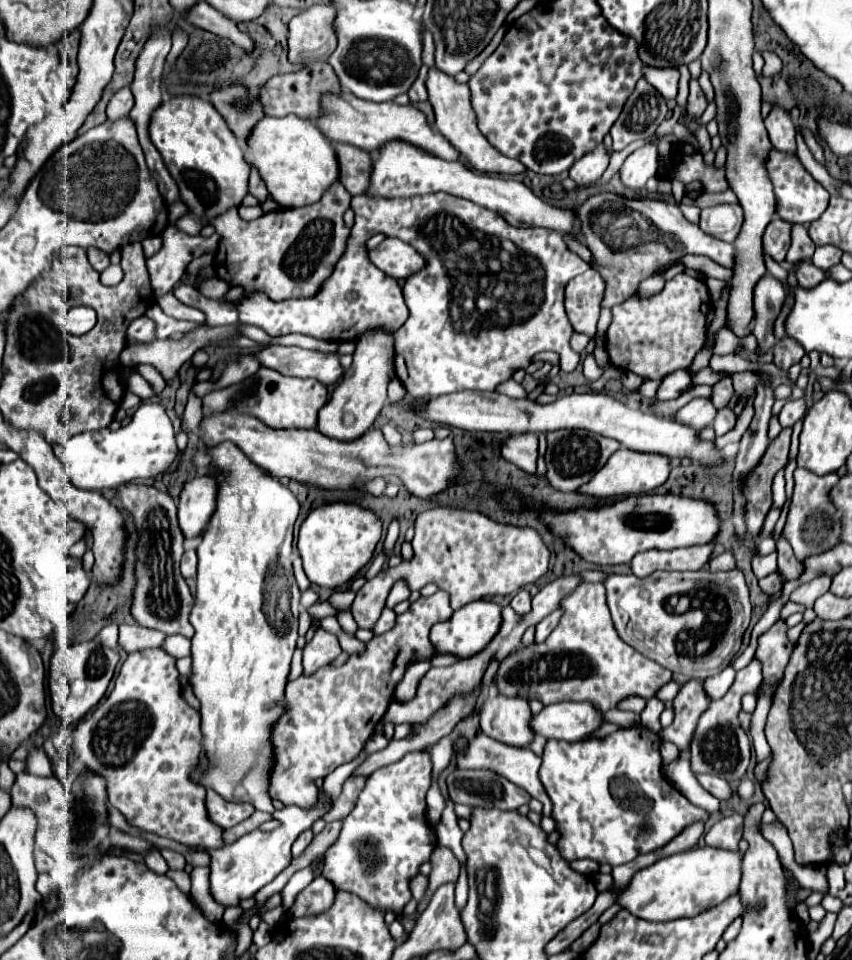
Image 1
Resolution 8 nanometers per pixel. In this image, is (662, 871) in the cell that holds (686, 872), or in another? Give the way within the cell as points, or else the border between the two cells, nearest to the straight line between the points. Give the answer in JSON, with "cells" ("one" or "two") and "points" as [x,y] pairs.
{"cells":"one","points":[[673,878]]}

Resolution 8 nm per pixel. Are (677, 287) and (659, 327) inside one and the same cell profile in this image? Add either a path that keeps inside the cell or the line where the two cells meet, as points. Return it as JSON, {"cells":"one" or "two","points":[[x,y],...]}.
{"cells":"one","points":[[655,324]]}

